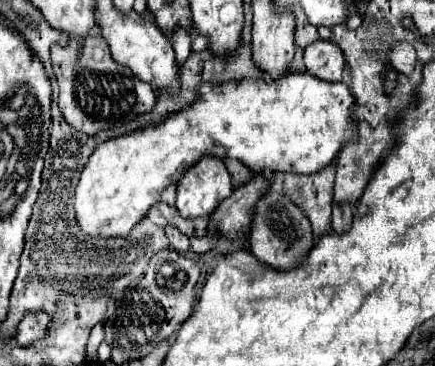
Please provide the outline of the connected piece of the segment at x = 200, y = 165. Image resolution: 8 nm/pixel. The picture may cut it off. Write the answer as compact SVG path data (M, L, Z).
M203 156L177 184L175 208L183 218L211 216L233 192L231 176L221 158Z

